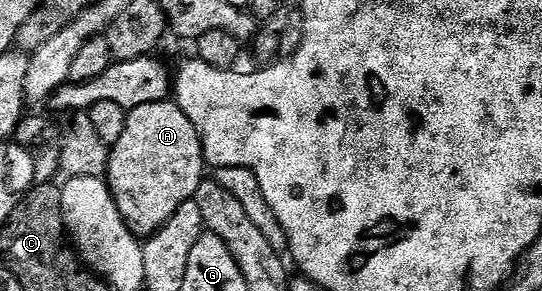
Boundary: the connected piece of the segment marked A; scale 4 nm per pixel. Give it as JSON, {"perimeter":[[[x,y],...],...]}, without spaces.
{"perimeter":[[[173,100],[140,104],[140,108],[129,111],[126,115],[124,132],[120,140],[110,147],[110,163],[106,169],[105,181],[110,187],[116,208],[128,224],[128,228],[139,240],[145,240],[155,234],[166,221],[180,208],[180,204],[191,201],[204,181],[202,170],[207,169],[206,160],[202,156],[202,141],[188,116]]]}

